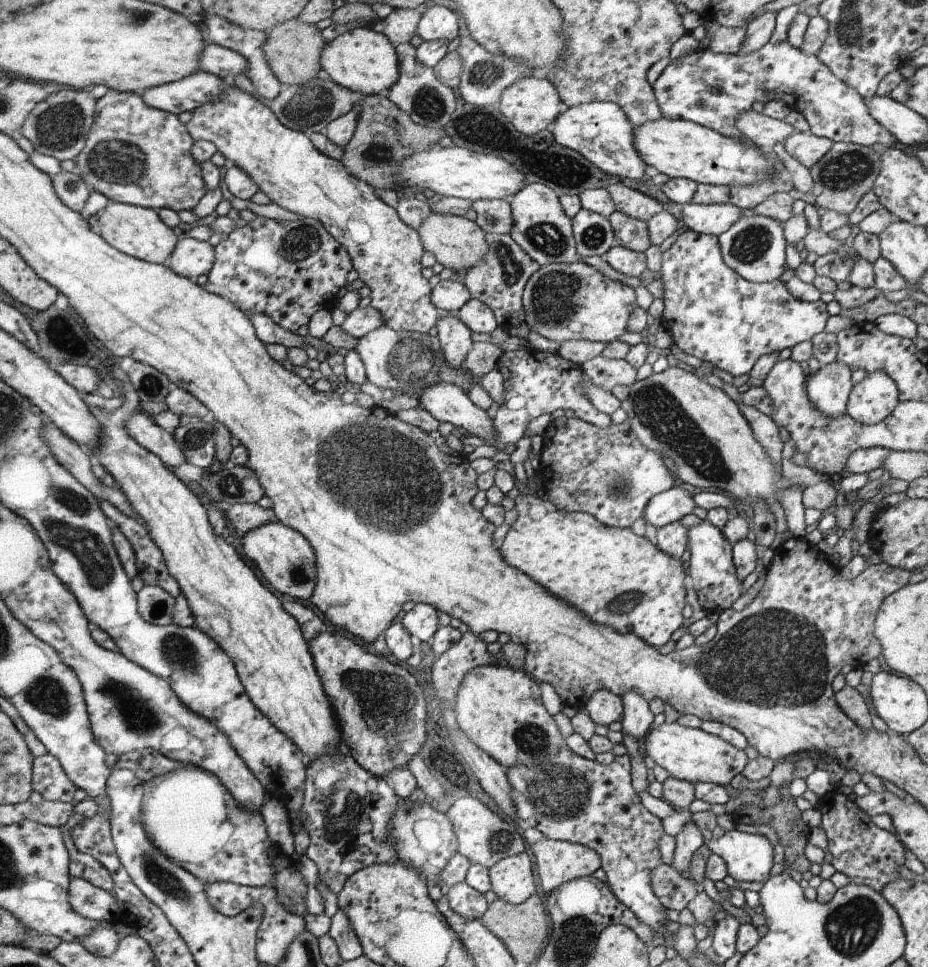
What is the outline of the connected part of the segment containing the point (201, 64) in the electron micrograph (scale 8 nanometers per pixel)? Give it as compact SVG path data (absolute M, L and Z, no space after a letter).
M208 41L198 56L198 71L209 72L230 81L238 74L245 74L248 64L244 56Z

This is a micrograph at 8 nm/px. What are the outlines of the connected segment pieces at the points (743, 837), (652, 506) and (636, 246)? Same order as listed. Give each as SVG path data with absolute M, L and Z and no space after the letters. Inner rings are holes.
M735 829L718 840L705 841L705 845L724 860L728 875L738 884L768 879L772 870L772 844L768 837Z
M677 487L654 496L648 502L643 516L646 524L658 530L691 514L695 506L692 495Z
M618 211L612 212L608 220L619 246L640 252L650 248L647 222L631 218Z

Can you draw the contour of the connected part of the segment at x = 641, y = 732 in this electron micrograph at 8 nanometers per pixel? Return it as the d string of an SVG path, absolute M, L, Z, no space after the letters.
M630 690L623 695L624 716L621 722L622 734L632 736L642 746L648 732L653 728L654 712L640 692Z

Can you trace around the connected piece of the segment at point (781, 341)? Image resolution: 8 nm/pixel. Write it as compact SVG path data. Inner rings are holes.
M688 230L678 236L678 240L663 252L660 268L663 284L664 314L662 326L668 331L686 355L710 362L733 377L750 373L756 360L764 354L782 352L793 348L804 341L811 341L816 334L824 331L829 314L827 305L818 302L803 302L792 297L786 286L776 280L772 283L752 283L740 277L734 269L723 260L722 249L715 235L704 235Z

